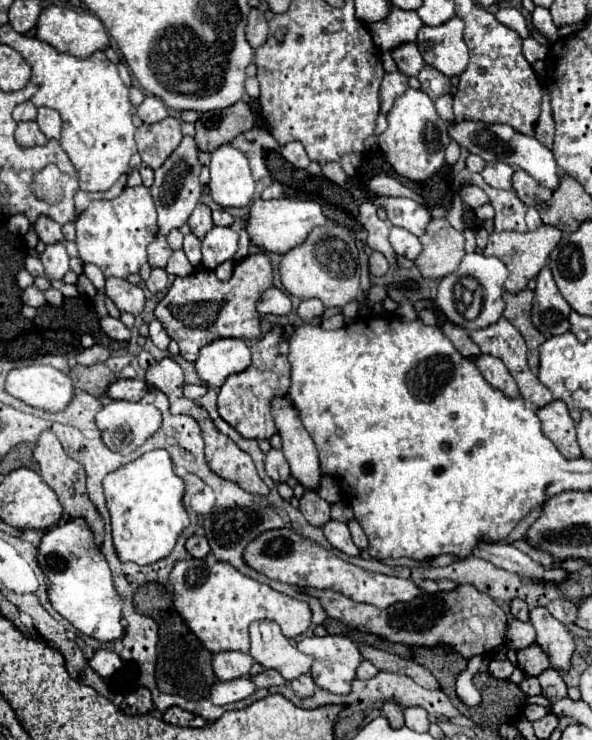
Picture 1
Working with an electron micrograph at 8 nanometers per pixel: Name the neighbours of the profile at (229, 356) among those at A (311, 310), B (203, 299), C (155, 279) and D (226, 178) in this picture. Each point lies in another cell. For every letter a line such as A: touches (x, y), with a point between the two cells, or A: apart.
A: apart
B: touches (215, 340)
C: apart
D: apart

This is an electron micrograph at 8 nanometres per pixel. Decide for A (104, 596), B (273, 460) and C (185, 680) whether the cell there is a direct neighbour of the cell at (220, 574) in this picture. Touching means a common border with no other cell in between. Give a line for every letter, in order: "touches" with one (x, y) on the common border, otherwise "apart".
A: apart
B: apart
C: touches (187, 624)

